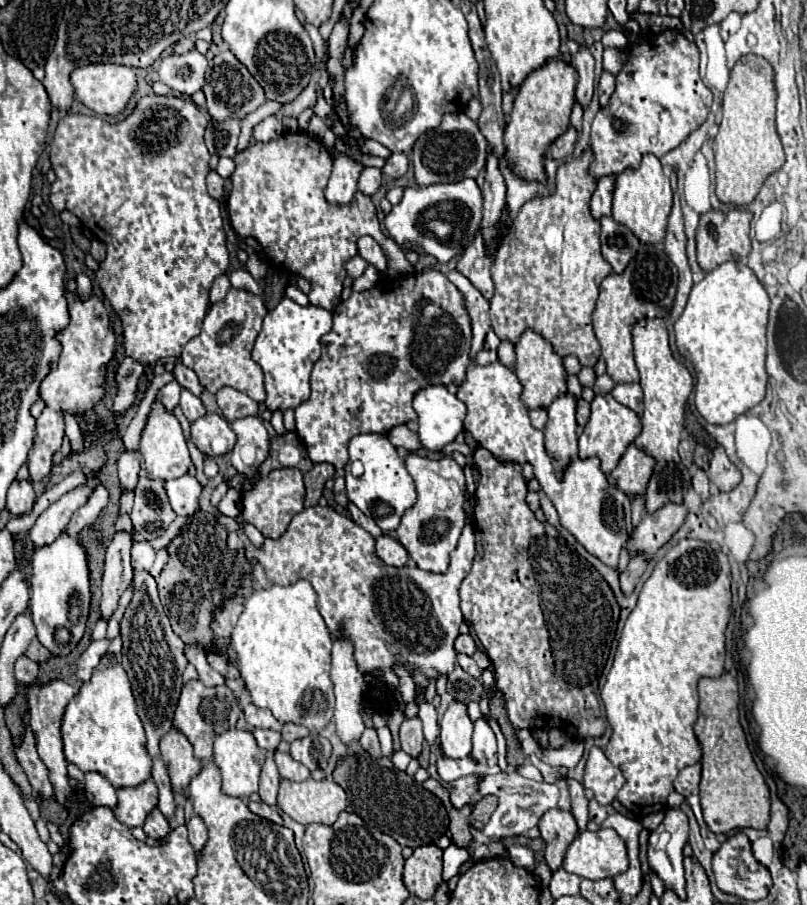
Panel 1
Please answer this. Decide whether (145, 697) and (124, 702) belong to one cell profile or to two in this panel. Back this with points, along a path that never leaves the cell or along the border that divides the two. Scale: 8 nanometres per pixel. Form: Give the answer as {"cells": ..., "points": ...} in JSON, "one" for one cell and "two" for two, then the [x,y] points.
{"cells":"two","points":[[117,661],[128,675],[136,701],[138,716],[145,730],[147,751],[152,759],[151,777]]}

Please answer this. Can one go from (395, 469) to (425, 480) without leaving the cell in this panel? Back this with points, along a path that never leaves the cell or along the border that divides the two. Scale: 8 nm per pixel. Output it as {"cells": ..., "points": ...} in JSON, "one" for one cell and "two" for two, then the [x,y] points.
{"cells":"two","points":[[394,534],[400,525],[402,516],[416,504],[417,500],[415,484],[410,474],[408,474],[404,454]]}

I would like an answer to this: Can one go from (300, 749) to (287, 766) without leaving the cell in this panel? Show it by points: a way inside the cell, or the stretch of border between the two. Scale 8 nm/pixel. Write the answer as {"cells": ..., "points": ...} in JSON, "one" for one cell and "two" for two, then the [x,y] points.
{"cells":"two","points":[[289,753],[294,760],[304,764],[311,771]]}

